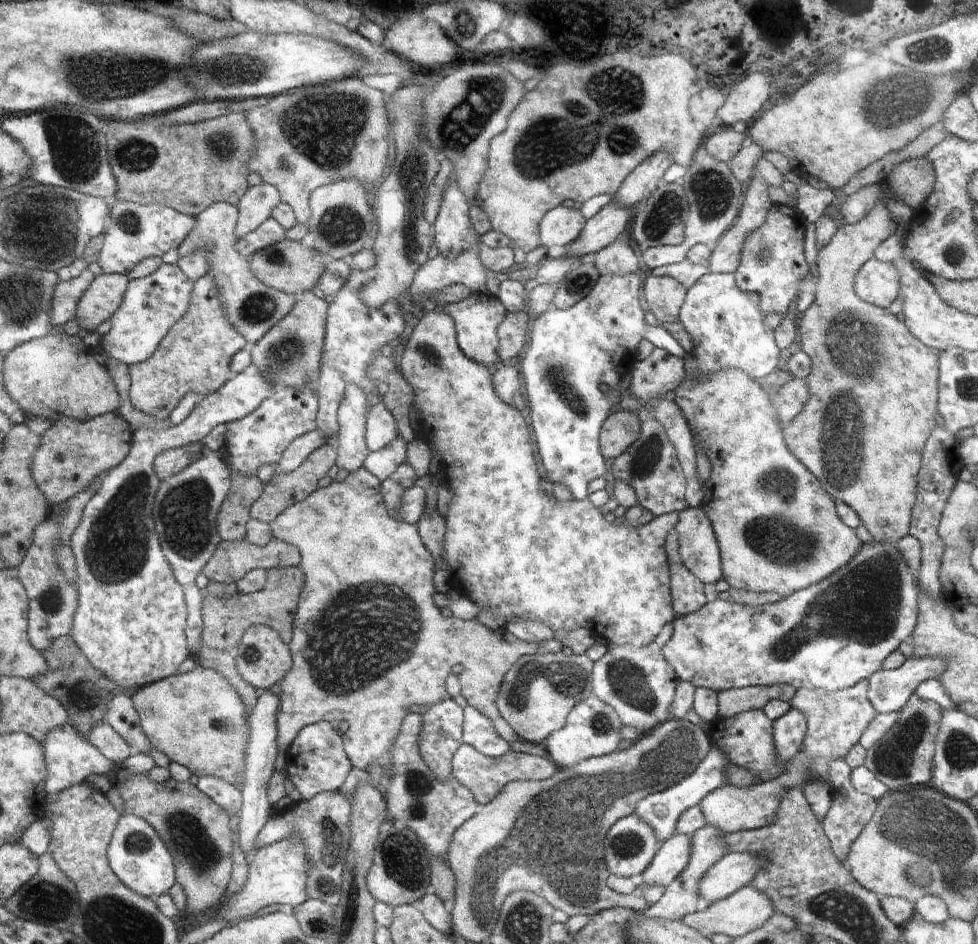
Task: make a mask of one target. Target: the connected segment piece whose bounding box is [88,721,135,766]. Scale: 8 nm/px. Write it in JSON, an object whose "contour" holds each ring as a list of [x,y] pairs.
{"contour":[[[108,721],[94,726],[88,736],[116,766],[121,766],[135,753],[134,748]]]}

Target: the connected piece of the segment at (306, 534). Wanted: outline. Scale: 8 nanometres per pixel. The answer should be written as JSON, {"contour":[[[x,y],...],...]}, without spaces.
{"contour":[[[362,467],[358,472],[346,476],[342,482],[332,481],[329,486],[316,490],[308,498],[283,510],[270,525],[270,530],[274,539],[284,540],[298,548],[301,554],[298,567],[304,572],[304,578],[308,578],[308,586],[303,586],[304,602],[300,602],[300,618],[295,615],[289,642],[292,654],[295,654],[294,668],[276,687],[280,698],[276,718],[276,744],[279,750],[286,751],[298,732],[308,725],[320,721],[346,721],[349,726],[344,738],[354,768],[366,771],[370,765],[379,765],[383,772],[380,782],[387,785],[392,778],[392,746],[395,745],[396,734],[403,725],[406,712],[410,714],[408,706],[434,706],[448,699],[444,684],[452,667],[457,664],[464,668],[458,680],[461,695],[468,705],[492,720],[496,732],[506,742],[520,740],[510,724],[500,716],[496,706],[504,675],[521,656],[557,653],[562,650],[563,644],[555,637],[528,642],[518,639],[505,627],[492,630],[475,619],[465,621],[458,617],[442,616],[432,598],[436,594],[435,584],[432,584],[432,580],[435,580],[433,554],[430,554],[417,525],[392,520],[386,514],[376,475]]]}

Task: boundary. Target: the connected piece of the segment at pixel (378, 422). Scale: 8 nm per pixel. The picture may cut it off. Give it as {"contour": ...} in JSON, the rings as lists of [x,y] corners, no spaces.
{"contour":[[[383,402],[368,408],[366,418],[366,444],[370,451],[384,449],[398,438],[396,419]]]}

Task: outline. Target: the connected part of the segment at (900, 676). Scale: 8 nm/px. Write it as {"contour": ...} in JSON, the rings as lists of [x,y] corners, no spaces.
{"contour":[[[913,658],[895,669],[880,669],[868,678],[867,697],[878,713],[900,711],[925,680],[946,670],[946,658]]]}

